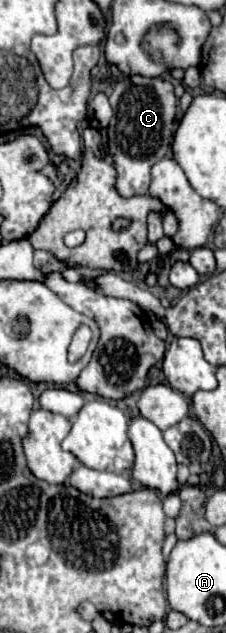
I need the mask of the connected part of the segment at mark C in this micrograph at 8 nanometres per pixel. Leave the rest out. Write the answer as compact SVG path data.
M129 76L115 84L109 102L113 106L113 118L109 122L107 134L109 154L117 172L115 188L119 196L125 198L147 194L151 184L151 166L169 152L169 146L173 142L173 122L177 114L173 84L161 78Z

